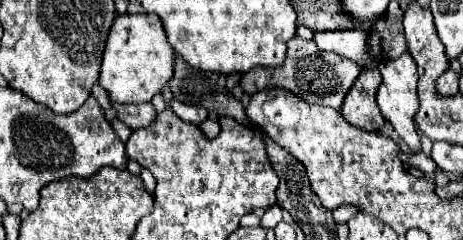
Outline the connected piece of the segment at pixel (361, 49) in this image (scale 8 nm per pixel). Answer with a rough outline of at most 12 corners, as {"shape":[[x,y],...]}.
{"shape":[[361,28],[317,32],[321,50],[339,52],[363,68],[377,68],[367,56]]}

